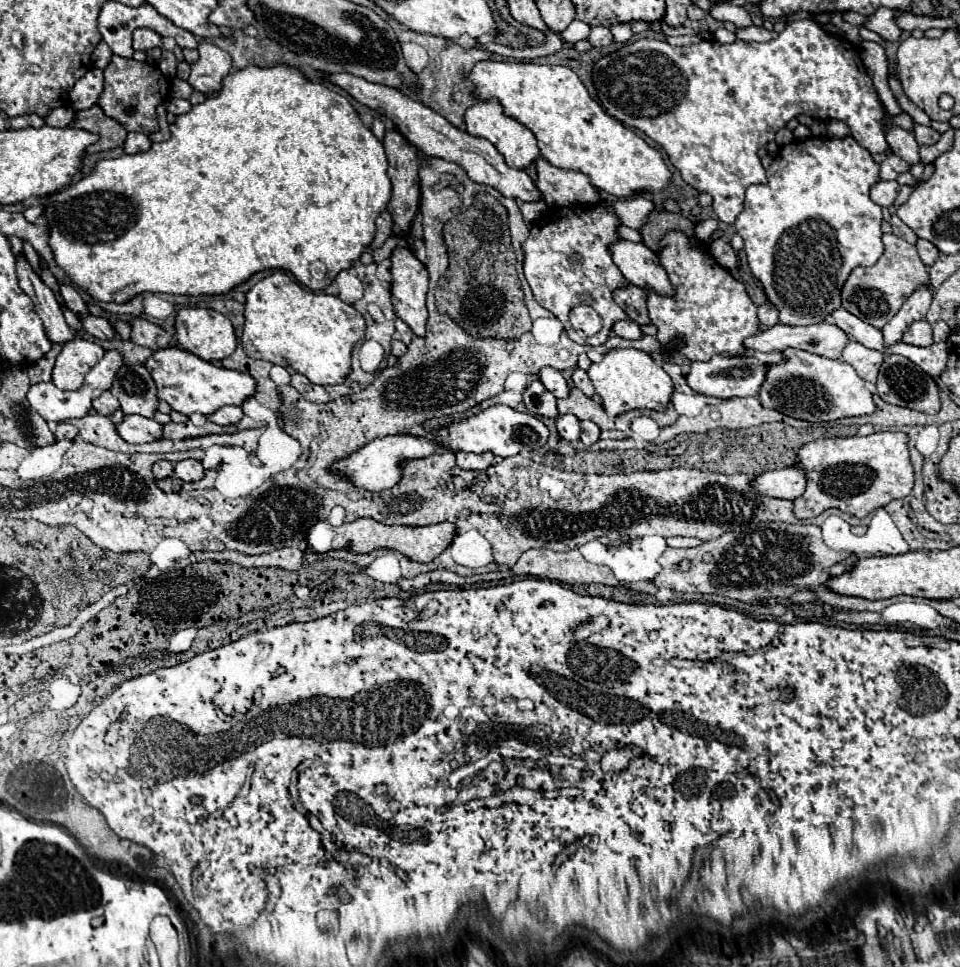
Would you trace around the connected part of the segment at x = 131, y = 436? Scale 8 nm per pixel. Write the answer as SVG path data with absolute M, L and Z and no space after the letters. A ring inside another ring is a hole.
M125 415L117 425L117 433L127 443L149 443L161 437L161 423L141 415Z

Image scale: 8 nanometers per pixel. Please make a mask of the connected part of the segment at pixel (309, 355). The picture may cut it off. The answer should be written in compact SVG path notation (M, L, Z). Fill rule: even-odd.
M275 271L269 277L263 277L247 291L245 301L245 329L241 337L241 345L251 359L263 359L281 367L291 367L293 371L305 375L311 383L317 385L337 385L343 383L349 369L351 369L351 351L353 345L363 339L365 335L365 321L361 313L353 307L343 303L335 295L313 293L297 281L293 281L285 271Z

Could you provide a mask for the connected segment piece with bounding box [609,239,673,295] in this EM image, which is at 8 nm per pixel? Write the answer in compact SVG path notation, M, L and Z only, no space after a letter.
M619 239L609 245L613 263L619 267L623 277L637 287L651 287L661 295L671 295L673 287L667 279L665 269L659 265L657 255L643 243Z

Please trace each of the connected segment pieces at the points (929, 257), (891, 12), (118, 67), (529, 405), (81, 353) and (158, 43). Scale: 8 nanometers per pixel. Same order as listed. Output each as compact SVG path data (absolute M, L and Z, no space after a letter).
M919 239L917 241L917 251L919 251L919 257L921 257L921 261L925 263L925 265L933 265L935 261L937 261L937 257L939 257L939 249L931 243L931 241L925 241L925 239Z
M879 7L875 13L867 15L867 21L861 25L869 31L875 31L881 35L885 41L897 41L901 37L901 27L897 25L897 17L907 13L905 9L889 9L889 7Z
M113 55L111 63L105 69L105 91L99 97L99 107L109 117L117 119L127 131L149 131L145 135L151 135L159 131L157 113L155 113L157 105L163 101L159 89L169 89L169 81L155 65Z
M535 379L523 393L523 403L527 413L541 415L541 417L557 417L555 395L549 393L539 379Z
M75 337L63 345L53 367L53 383L63 391L77 391L85 375L103 359L105 349L93 341Z
M135 29L133 47L137 51L149 51L149 49L155 49L155 47L163 47L163 41L161 41L159 33L155 33L151 29Z

